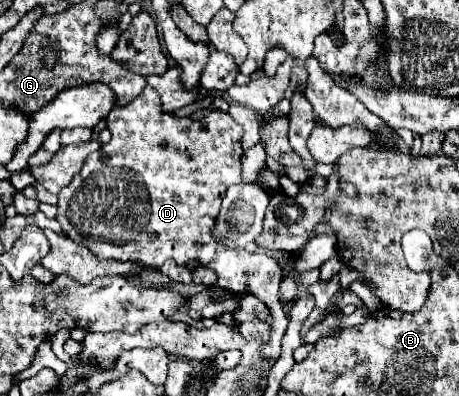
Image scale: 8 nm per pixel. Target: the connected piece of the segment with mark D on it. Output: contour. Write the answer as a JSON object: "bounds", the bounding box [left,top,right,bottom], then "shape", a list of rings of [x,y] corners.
{"bounds":[57,87,289,363],"shape":[[[145,87],[139,99],[133,99],[127,107],[111,109],[107,115],[107,129],[111,131],[111,141],[93,151],[83,169],[59,193],[57,221],[63,225],[67,237],[79,245],[87,245],[101,259],[131,261],[153,269],[159,269],[171,257],[181,265],[189,259],[197,259],[199,265],[209,267],[219,275],[223,289],[251,293],[269,307],[273,325],[265,355],[275,363],[279,359],[281,339],[289,321],[283,305],[279,303],[279,283],[283,277],[281,267],[265,253],[247,253],[241,249],[229,251],[229,247],[219,245],[213,237],[215,219],[221,211],[221,199],[227,187],[241,183],[241,125],[235,123],[229,113],[219,109],[211,109],[209,115],[201,119],[181,119],[173,113],[163,113],[159,107],[159,93],[153,87]]]}

